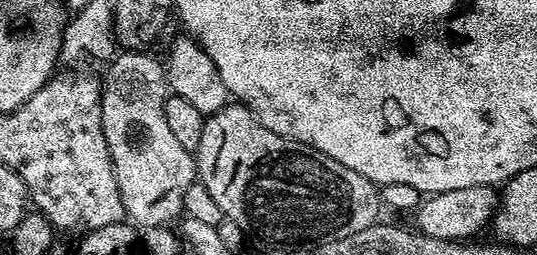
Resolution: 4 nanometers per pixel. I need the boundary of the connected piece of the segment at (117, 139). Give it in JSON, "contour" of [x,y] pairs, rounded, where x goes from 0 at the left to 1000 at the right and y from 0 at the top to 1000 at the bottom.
{"contour":[[[235,196],[220,212],[201,251],[203,282],[192,294],[188,349],[192,537],[199,537],[199,584],[207,600],[235,847],[263,898],[320,878],[320,859],[330,839],[333,847],[339,839],[341,757],[348,757],[348,725],[361,718],[367,686],[361,596],[341,584],[341,569],[333,569],[333,553],[311,490],[307,439],[311,314],[302,235],[274,212],[281,208],[272,208],[268,196]]]}

